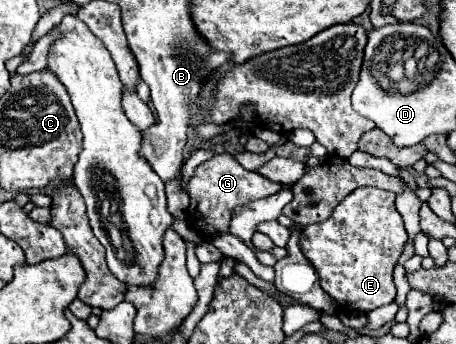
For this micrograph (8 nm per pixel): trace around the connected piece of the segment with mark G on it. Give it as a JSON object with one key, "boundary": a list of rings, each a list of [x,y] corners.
{"boundary":[[[228,152],[216,154],[196,168],[196,172],[188,184],[190,206],[186,210],[186,222],[206,236],[212,236],[214,232],[226,232],[232,210],[236,206],[244,206],[252,200],[272,196],[272,194],[280,192],[280,188],[282,188],[280,184],[260,176],[258,172],[244,170]]]}

